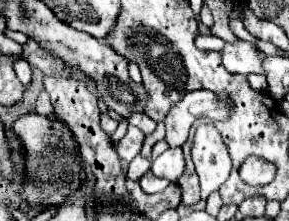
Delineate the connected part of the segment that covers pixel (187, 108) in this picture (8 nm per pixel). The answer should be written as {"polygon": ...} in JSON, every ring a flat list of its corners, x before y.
{"polygon":[[191,91,185,95,181,103,177,103,169,115,165,117,165,129,167,137,165,141,171,147,181,147,187,137,189,129,199,117,209,119,225,119,227,117,227,105,217,101,215,93,211,91]]}

